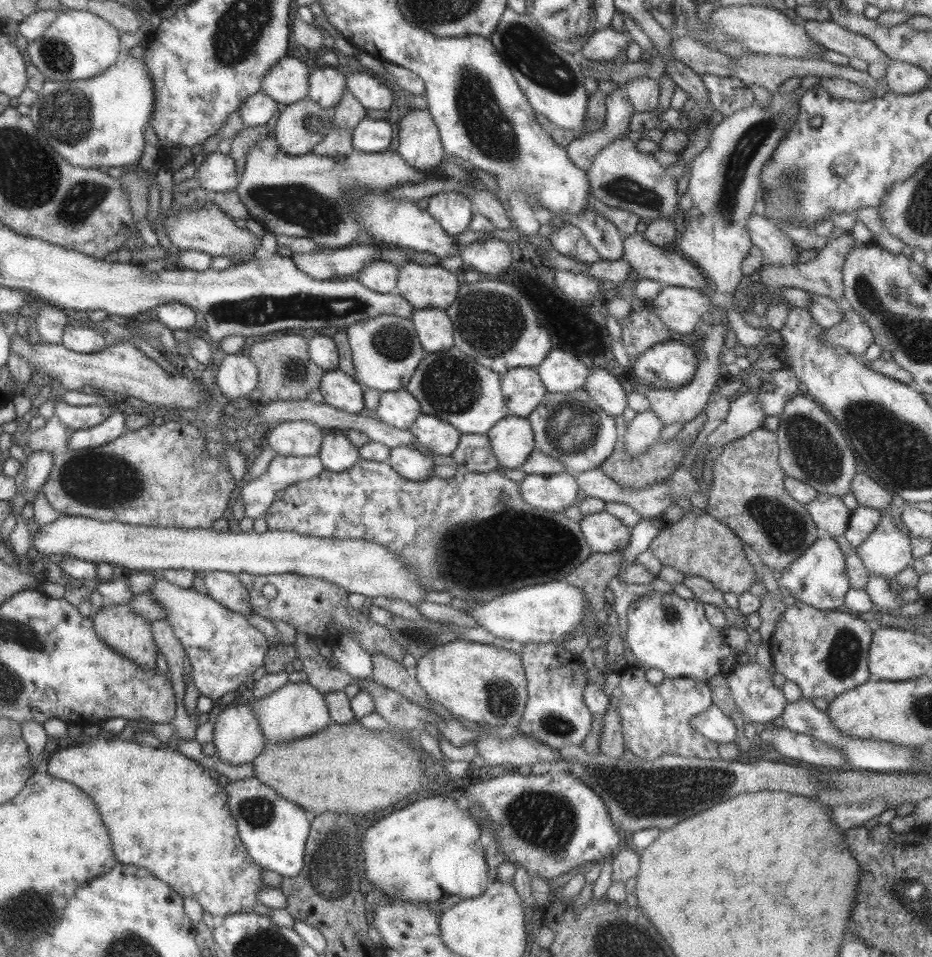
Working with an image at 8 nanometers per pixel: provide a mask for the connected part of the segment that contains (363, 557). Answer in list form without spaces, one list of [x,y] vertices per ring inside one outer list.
[[[61,515],[53,522],[41,525],[31,539],[32,548],[44,557],[61,554],[90,563],[105,562],[117,568],[123,566],[135,571],[185,569],[201,574],[223,570],[233,574],[247,572],[253,576],[301,575],[335,583],[349,593],[363,594],[367,601],[376,596],[392,596],[411,605],[421,602],[426,593],[408,566],[398,560],[398,556],[384,546],[363,539],[317,538],[291,531],[216,532],[211,528],[185,530],[147,527],[69,515]]]

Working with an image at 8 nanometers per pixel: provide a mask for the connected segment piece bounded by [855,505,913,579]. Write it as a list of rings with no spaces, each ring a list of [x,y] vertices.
[[[889,505],[880,511],[880,524],[855,551],[870,574],[890,579],[909,566],[913,558],[910,549],[911,536],[897,529],[893,521],[885,515],[888,507]]]

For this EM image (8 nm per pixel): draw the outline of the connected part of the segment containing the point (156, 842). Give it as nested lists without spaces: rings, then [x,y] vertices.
[[[91,740],[77,744],[77,746],[63,745],[56,749],[51,756],[47,757],[45,774],[67,783],[75,785],[77,789],[83,790],[87,796],[91,796],[93,804],[97,806],[97,812],[101,814],[101,822],[109,835],[111,850],[115,859],[121,864],[130,864],[136,867],[146,868],[153,876],[159,880],[166,882],[177,894],[183,898],[194,898],[201,906],[203,912],[210,914],[216,920],[229,916],[229,914],[237,914],[238,912],[251,912],[255,904],[259,904],[255,899],[255,893],[265,884],[260,879],[261,866],[255,864],[249,856],[245,847],[241,844],[234,818],[231,816],[227,806],[227,795],[217,780],[213,780],[210,771],[201,767],[198,763],[185,757],[177,750],[171,747],[151,747],[140,746],[135,742],[127,742],[127,740]]]

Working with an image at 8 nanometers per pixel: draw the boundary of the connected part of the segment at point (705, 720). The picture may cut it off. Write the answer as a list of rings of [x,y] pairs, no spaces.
[[[713,704],[707,710],[693,716],[689,720],[689,726],[717,745],[731,742],[736,738],[732,720]]]

